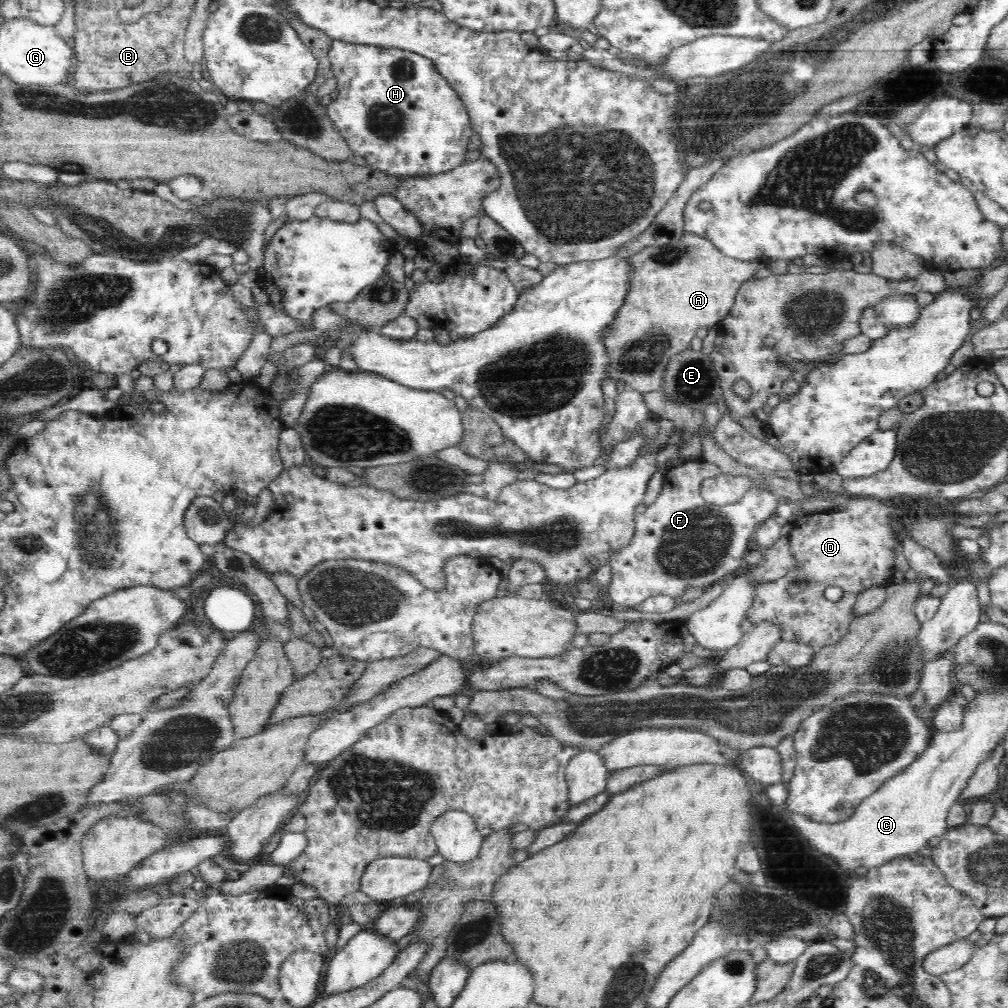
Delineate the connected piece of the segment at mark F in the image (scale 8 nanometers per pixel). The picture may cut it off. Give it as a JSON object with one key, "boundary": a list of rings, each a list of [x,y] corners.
{"boundary":[[[697,458],[693,461],[688,461],[682,465],[679,465],[676,468],[670,469],[664,475],[662,490],[657,496],[656,500],[649,505],[646,505],[646,510],[642,512],[635,520],[636,530],[633,534],[633,537],[630,539],[630,542],[619,551],[611,554],[611,559],[609,560],[610,565],[612,565],[612,580],[608,586],[608,598],[609,604],[613,607],[623,608],[633,608],[636,604],[640,602],[644,602],[647,598],[656,596],[656,595],[668,595],[674,598],[678,596],[682,596],[688,590],[693,589],[694,587],[698,589],[706,590],[708,587],[712,586],[716,580],[729,579],[731,577],[731,573],[734,570],[738,570],[741,566],[744,566],[743,558],[747,555],[751,543],[751,540],[755,536],[756,530],[771,517],[777,515],[776,508],[778,508],[778,504],[780,502],[776,499],[776,495],[771,493],[770,491],[766,491],[764,489],[758,489],[758,487],[749,488],[744,496],[738,501],[734,502],[734,504],[726,504],[724,506],[715,506],[709,505],[707,502],[701,498],[699,494],[699,486],[703,480],[707,478],[712,478],[716,475],[717,469],[714,464],[707,462],[703,458]]]}

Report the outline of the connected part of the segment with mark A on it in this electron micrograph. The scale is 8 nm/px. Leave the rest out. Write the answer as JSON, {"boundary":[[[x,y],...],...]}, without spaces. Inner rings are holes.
{"boundary":[[[686,234],[666,246],[646,246],[629,257],[632,272],[628,275],[628,292],[614,320],[606,327],[601,340],[607,348],[609,365],[607,378],[623,388],[640,392],[656,392],[664,385],[664,372],[669,359],[690,349],[692,338],[716,326],[729,314],[735,303],[736,293],[754,273],[765,267],[764,260],[736,260],[724,256],[712,242],[703,236]]]}

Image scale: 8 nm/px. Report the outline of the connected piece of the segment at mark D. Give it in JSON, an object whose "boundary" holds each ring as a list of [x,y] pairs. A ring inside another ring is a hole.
{"boundary":[[[868,497],[851,498],[844,503],[841,511],[821,512],[812,515],[804,515],[796,522],[793,522],[793,529],[789,534],[790,551],[796,559],[796,568],[790,570],[782,578],[766,583],[760,582],[754,588],[754,600],[752,606],[746,610],[746,618],[750,622],[760,624],[764,621],[772,621],[780,625],[782,639],[804,643],[812,648],[822,648],[826,645],[836,644],[845,634],[848,634],[853,616],[853,608],[857,596],[874,587],[886,587],[892,580],[896,554],[894,548],[899,544],[898,539],[891,528],[891,523],[901,522],[905,516],[902,504],[894,502],[883,502]],[[828,586],[842,588],[843,595],[836,602],[831,602],[824,597],[824,590]]]}

